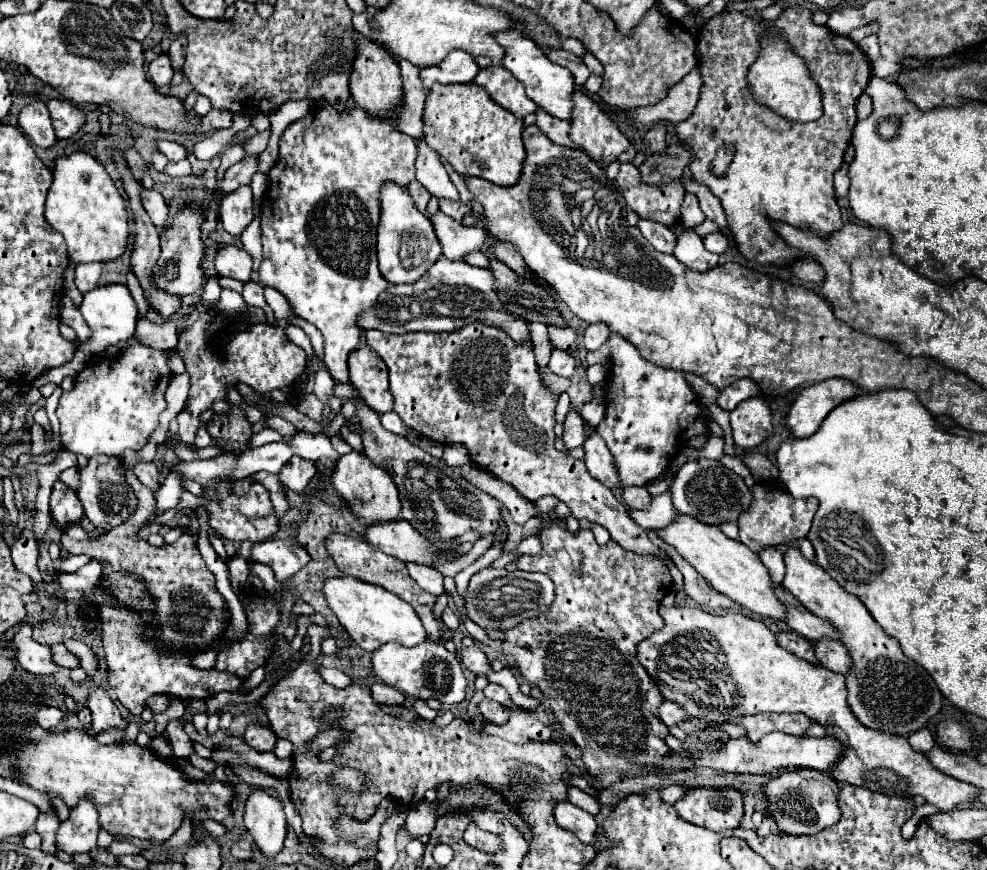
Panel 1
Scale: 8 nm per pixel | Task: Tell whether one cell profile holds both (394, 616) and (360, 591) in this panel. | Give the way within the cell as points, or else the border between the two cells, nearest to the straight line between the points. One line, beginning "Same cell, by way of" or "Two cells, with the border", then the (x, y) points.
Same cell, by way of (392, 616)

